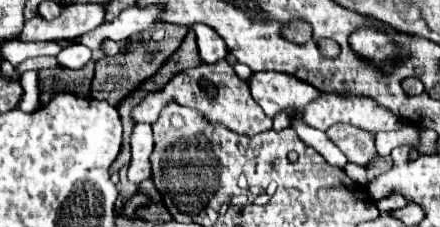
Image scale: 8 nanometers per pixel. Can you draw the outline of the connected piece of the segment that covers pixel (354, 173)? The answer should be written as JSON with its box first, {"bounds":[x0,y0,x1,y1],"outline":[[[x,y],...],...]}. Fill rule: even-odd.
{"bounds":[344,163,368,185],"outline":[[[348,163],[348,165],[344,167],[344,171],[346,171],[346,175],[348,175],[352,181],[356,181],[356,183],[360,183],[360,185],[364,185],[364,183],[368,181],[366,169],[360,167],[360,165],[356,165],[356,163]]]}

